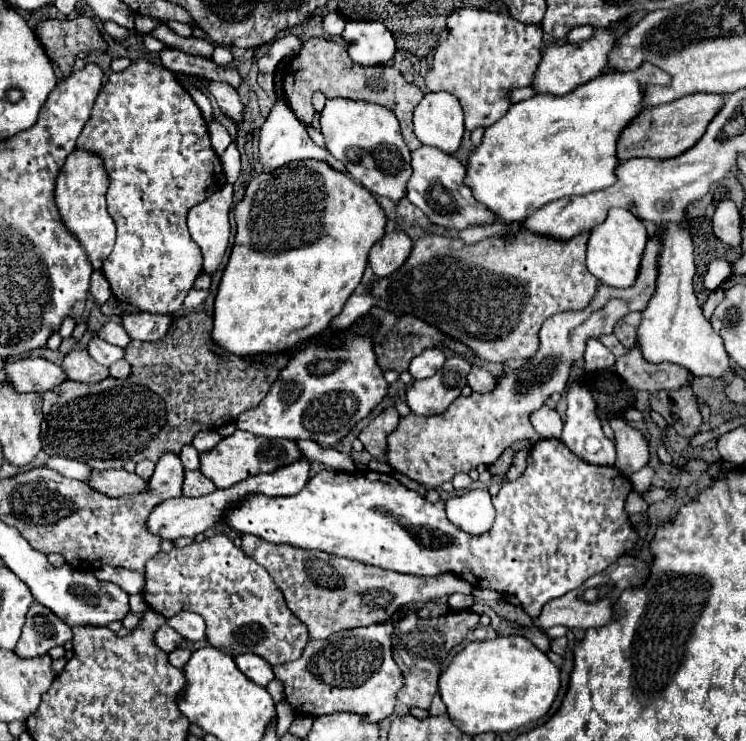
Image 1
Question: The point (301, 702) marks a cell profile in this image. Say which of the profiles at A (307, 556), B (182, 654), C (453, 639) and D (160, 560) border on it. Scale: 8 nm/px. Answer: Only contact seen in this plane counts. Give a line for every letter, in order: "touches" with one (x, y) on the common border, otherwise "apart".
A: touches (351, 628)
B: apart
C: touches (396, 662)
D: touches (294, 659)

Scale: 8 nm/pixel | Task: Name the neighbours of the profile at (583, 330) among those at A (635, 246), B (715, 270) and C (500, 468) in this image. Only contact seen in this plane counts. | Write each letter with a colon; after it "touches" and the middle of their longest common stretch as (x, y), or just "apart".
A: touches (636, 275)
B: apart
C: touches (501, 456)

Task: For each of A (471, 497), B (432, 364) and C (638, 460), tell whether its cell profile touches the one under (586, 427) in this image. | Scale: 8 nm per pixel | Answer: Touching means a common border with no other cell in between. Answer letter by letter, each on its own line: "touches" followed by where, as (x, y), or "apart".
A: apart
B: apart
C: touches (616, 453)

